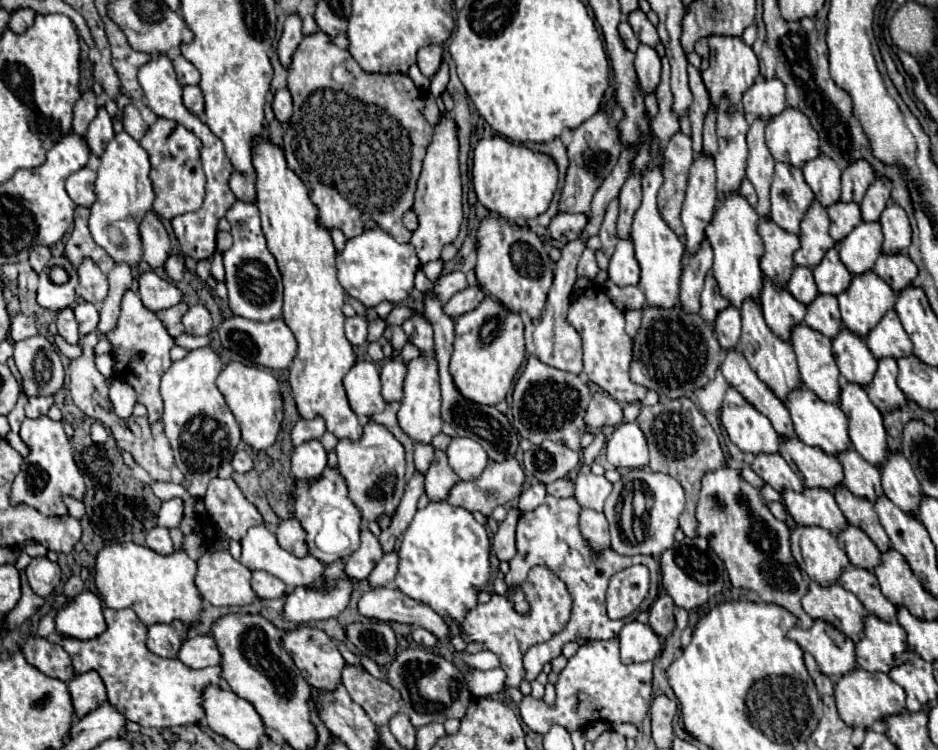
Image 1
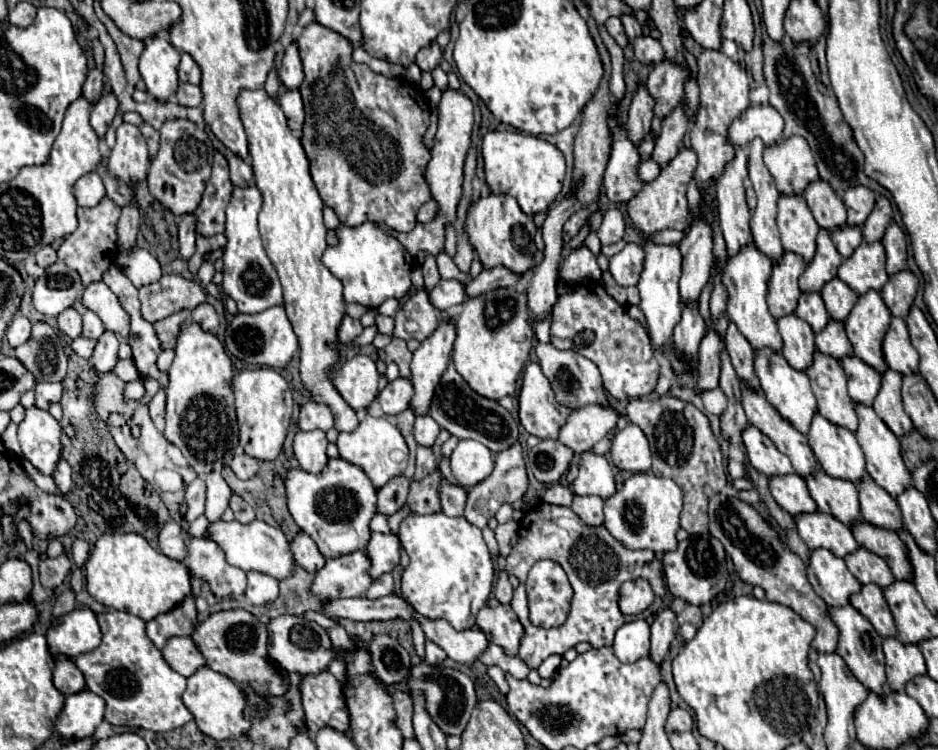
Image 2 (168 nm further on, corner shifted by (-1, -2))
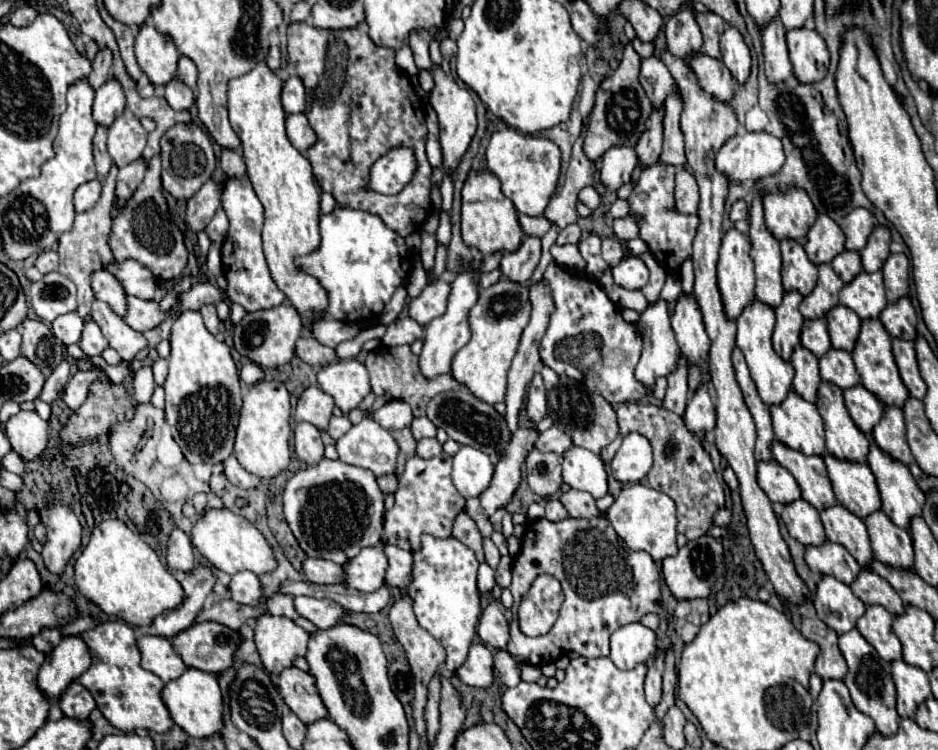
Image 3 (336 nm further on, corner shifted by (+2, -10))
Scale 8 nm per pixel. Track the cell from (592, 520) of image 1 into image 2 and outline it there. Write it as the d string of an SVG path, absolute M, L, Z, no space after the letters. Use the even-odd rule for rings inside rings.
M575 496L571 510L589 526L603 524L603 500L599 496Z

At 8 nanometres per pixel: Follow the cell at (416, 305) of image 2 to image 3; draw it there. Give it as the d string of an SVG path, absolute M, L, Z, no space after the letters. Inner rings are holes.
M402 316L388 324L388 330L382 338L382 344L386 346L400 346L400 344L412 344L414 340L424 336L424 328L412 320L410 316Z

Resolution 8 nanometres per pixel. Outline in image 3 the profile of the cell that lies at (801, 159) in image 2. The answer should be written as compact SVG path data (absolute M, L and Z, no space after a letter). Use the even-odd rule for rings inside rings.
M798 188L768 194L764 198L764 220L768 232L778 240L798 240L806 244L806 228L816 220L816 208L808 194Z

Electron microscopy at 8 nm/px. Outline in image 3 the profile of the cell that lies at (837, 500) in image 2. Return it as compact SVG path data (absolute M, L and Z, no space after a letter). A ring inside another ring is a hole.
M840 504L822 510L820 518L828 540L834 544L842 544L862 568L870 570L870 560L874 560L874 552L868 540L864 520L860 520Z

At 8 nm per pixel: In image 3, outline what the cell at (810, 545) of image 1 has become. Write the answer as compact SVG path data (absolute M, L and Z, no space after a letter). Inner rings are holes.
M824 576L820 580L814 594L814 608L818 618L836 630L838 636L856 628L856 620L866 612L862 600L858 600L852 590L834 576Z

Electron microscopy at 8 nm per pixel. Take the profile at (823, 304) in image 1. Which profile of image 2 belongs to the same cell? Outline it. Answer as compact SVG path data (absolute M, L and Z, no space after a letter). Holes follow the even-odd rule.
M831 318L829 324L821 332L815 334L815 346L819 352L835 356L837 360L847 354L853 354L853 346L849 344L849 340L845 336L843 322L835 320L835 318Z

